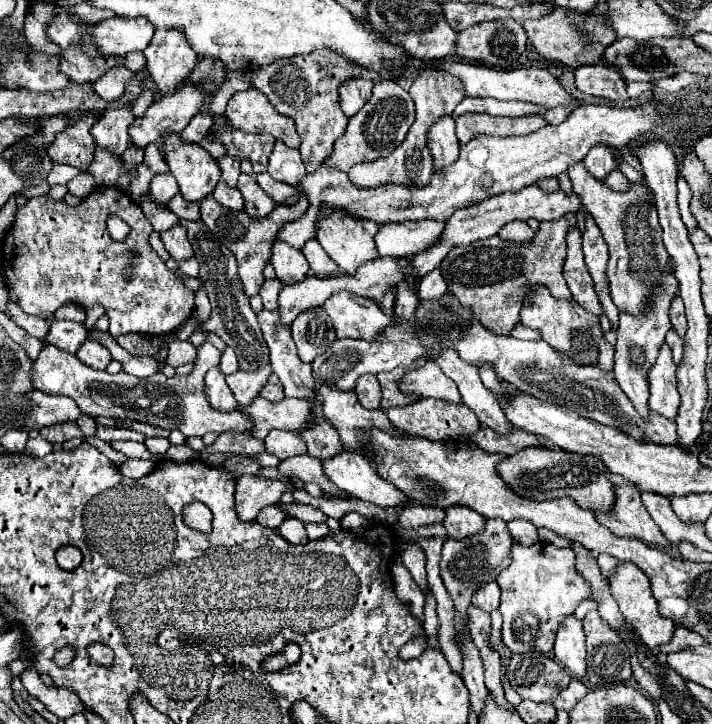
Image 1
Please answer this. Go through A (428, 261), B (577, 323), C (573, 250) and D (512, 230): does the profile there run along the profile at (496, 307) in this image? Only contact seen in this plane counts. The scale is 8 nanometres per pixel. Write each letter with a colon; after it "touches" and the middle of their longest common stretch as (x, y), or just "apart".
A: touches (477, 240)
B: touches (553, 294)
C: touches (563, 263)
D: touches (516, 242)

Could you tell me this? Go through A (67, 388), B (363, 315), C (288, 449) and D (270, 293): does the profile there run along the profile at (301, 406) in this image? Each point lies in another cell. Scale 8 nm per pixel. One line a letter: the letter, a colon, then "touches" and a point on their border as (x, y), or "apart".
A: touches (248, 418)
B: apart
C: touches (280, 429)
D: apart

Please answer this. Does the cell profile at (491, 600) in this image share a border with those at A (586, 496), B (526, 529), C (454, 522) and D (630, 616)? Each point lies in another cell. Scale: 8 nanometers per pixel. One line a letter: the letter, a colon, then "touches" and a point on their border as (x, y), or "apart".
A: apart
B: apart
C: apart
D: apart

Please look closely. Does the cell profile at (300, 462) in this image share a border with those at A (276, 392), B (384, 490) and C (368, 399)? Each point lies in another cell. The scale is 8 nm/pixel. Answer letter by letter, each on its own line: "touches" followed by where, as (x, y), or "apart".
A: apart
B: touches (330, 480)
C: apart

